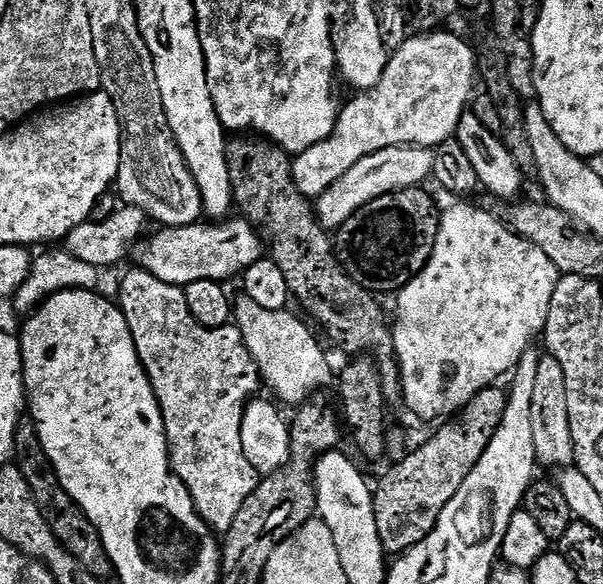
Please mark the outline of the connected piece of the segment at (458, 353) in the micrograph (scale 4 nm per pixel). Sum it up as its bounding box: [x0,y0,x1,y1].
[392,201,560,419]

